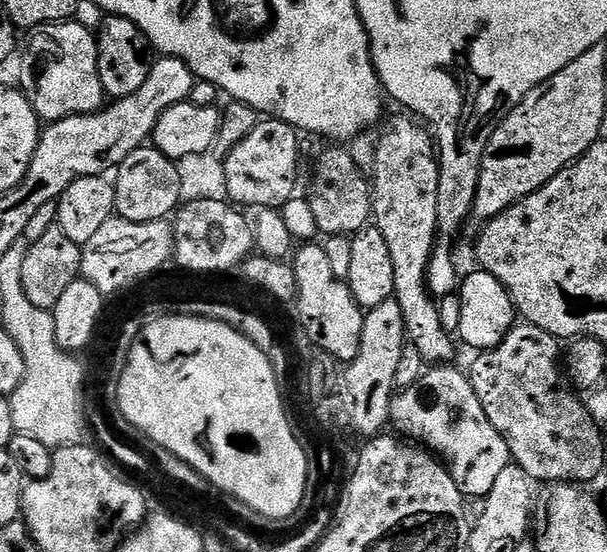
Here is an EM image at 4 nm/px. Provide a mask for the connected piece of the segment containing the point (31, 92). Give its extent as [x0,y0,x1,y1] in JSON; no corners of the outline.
[19,22,107,122]

